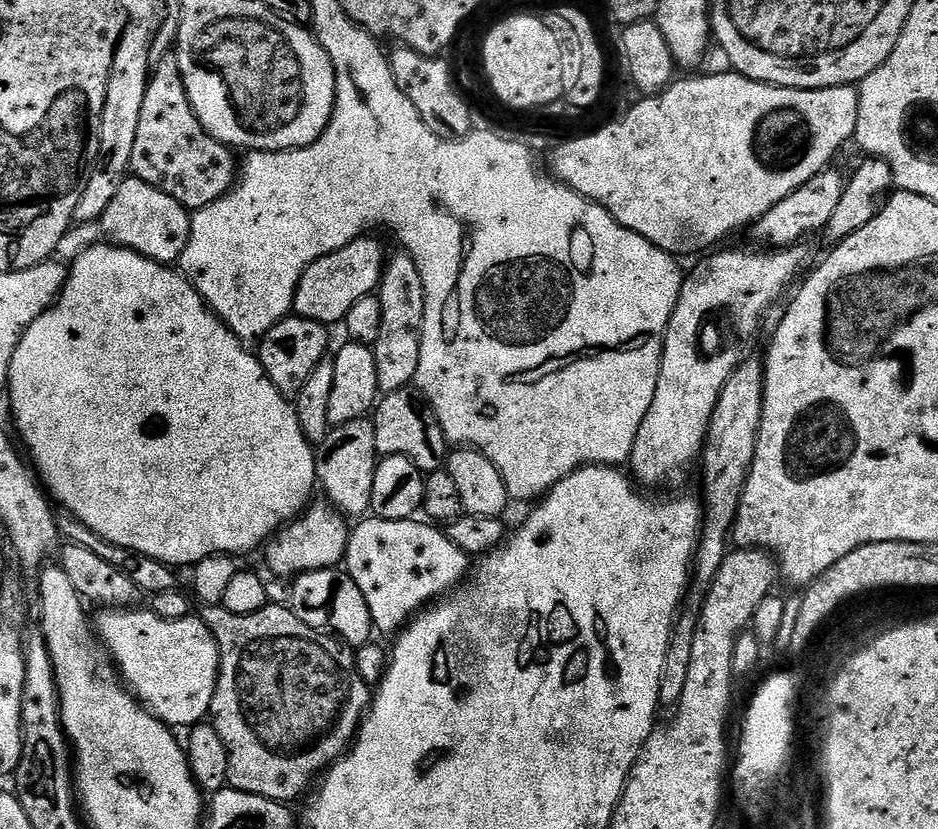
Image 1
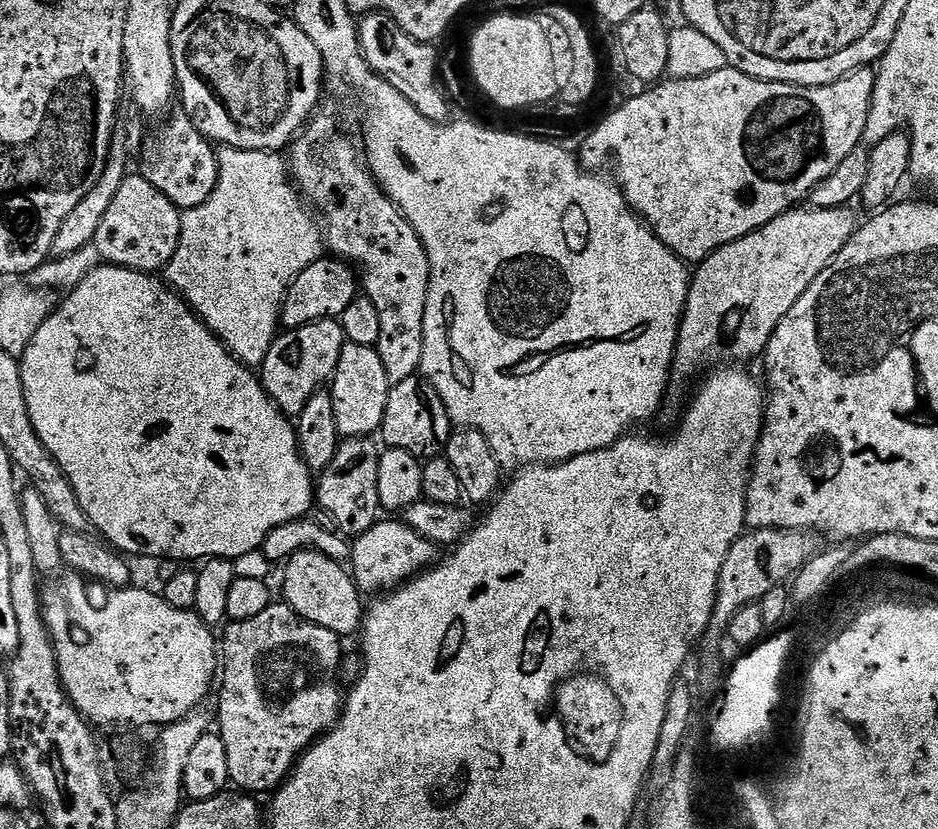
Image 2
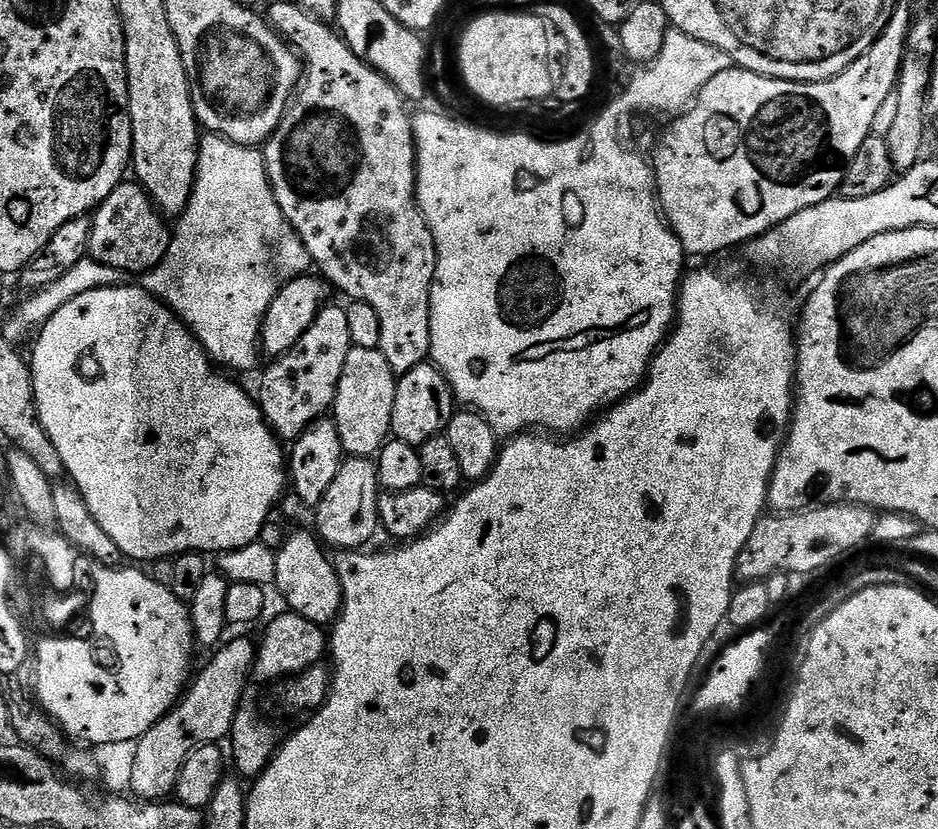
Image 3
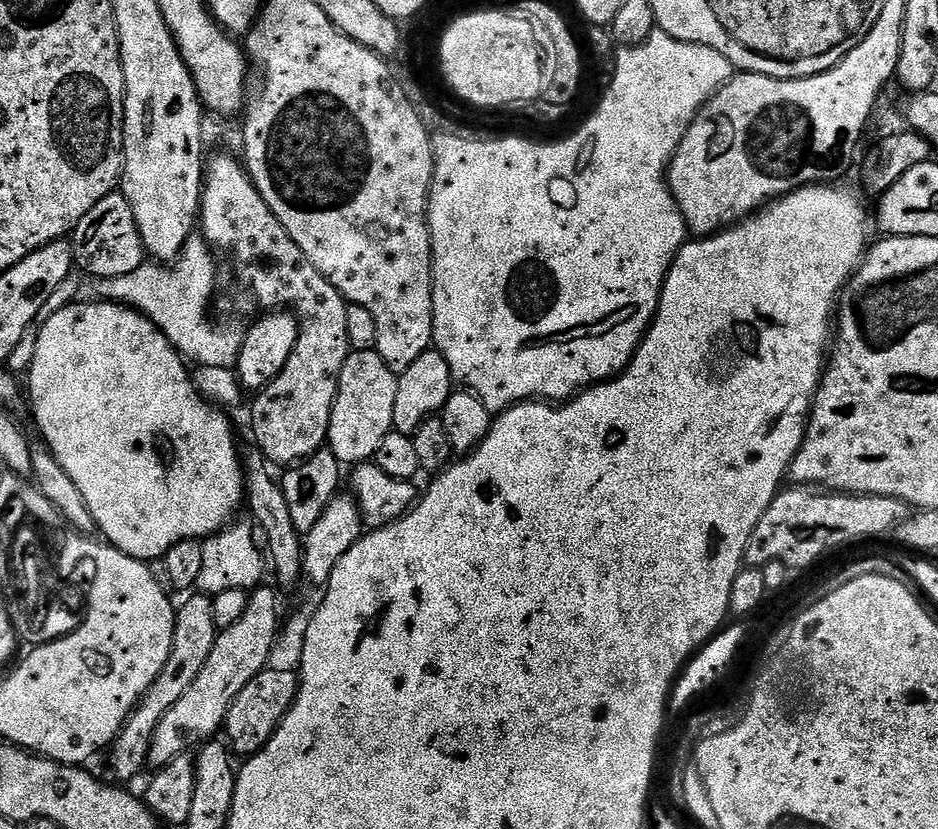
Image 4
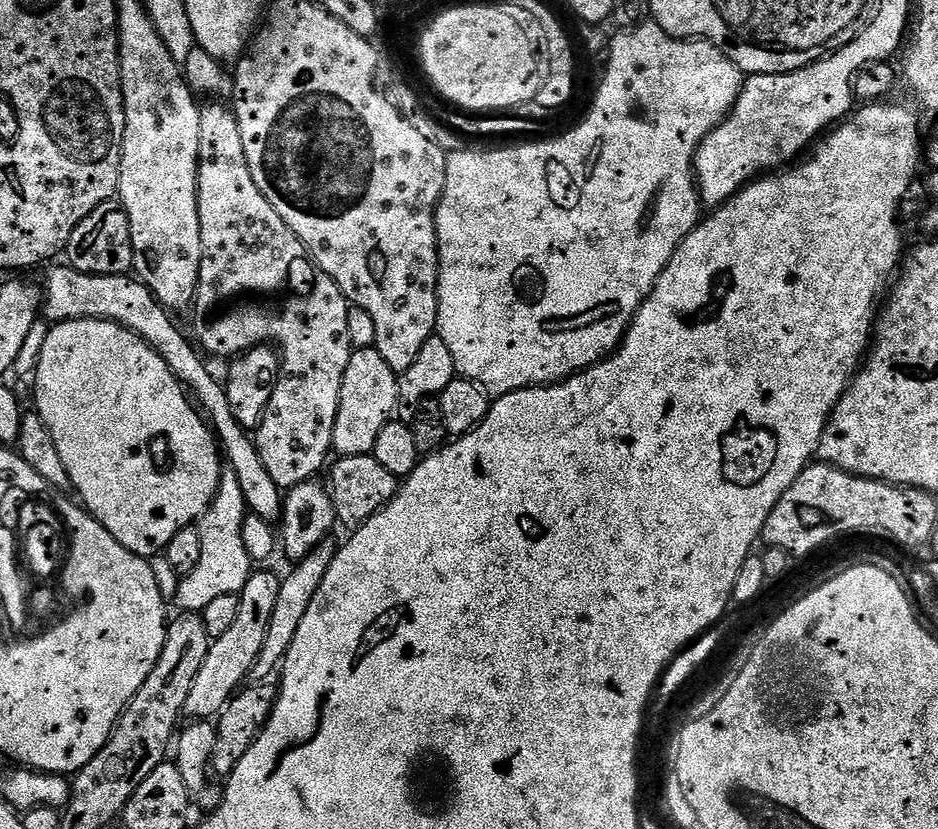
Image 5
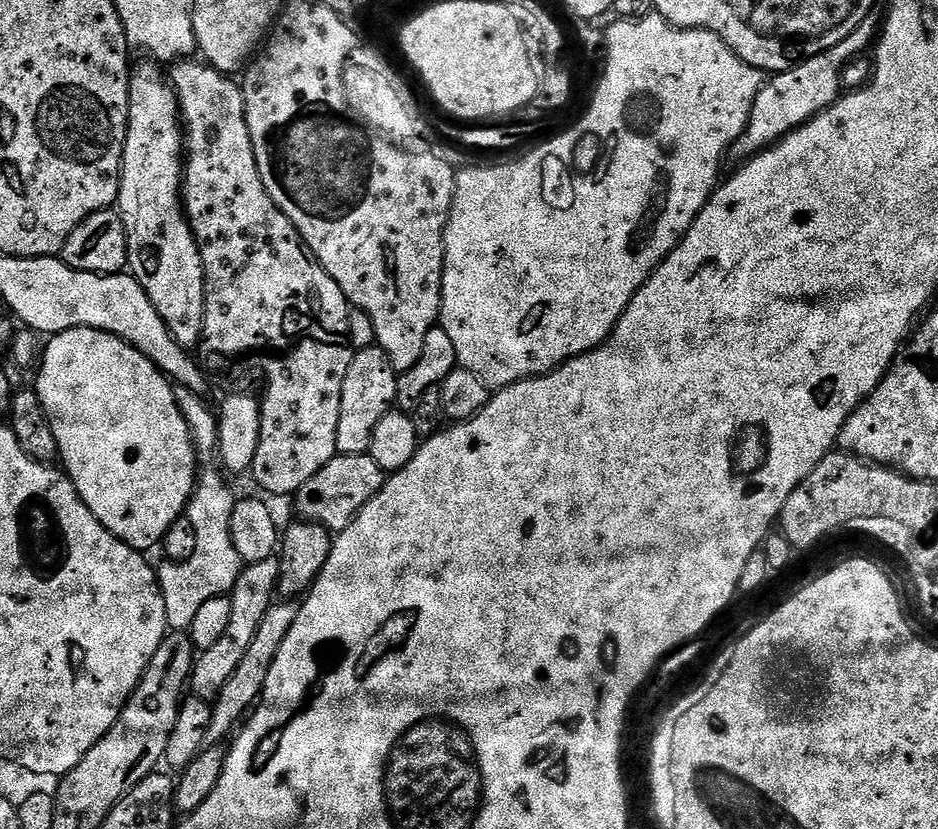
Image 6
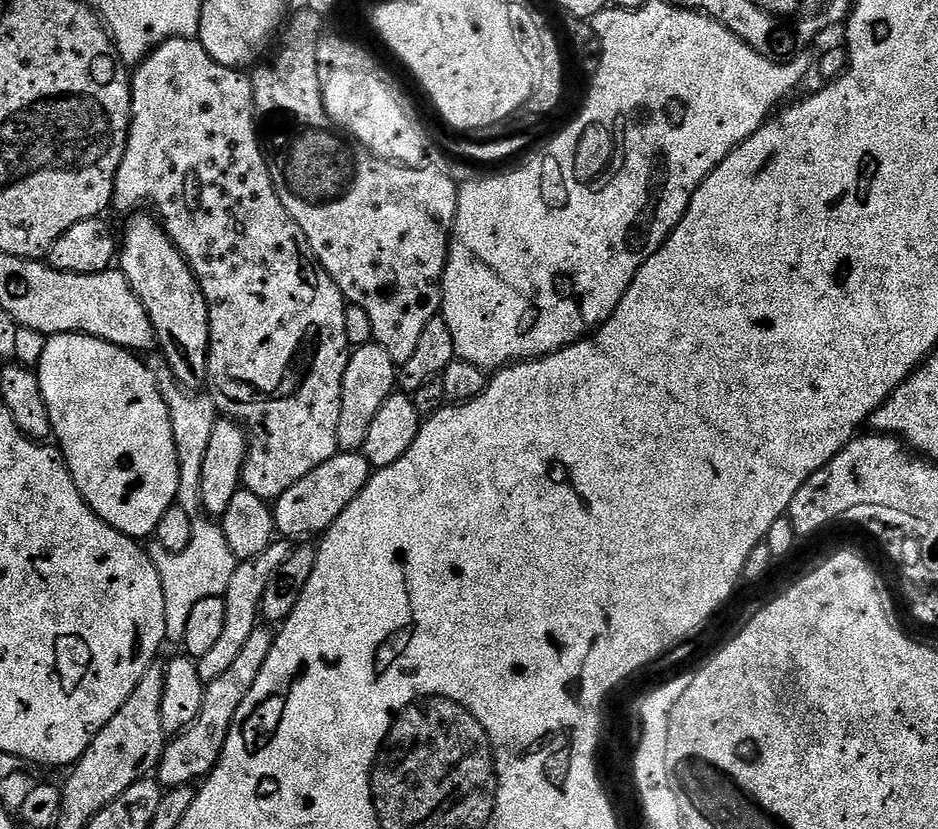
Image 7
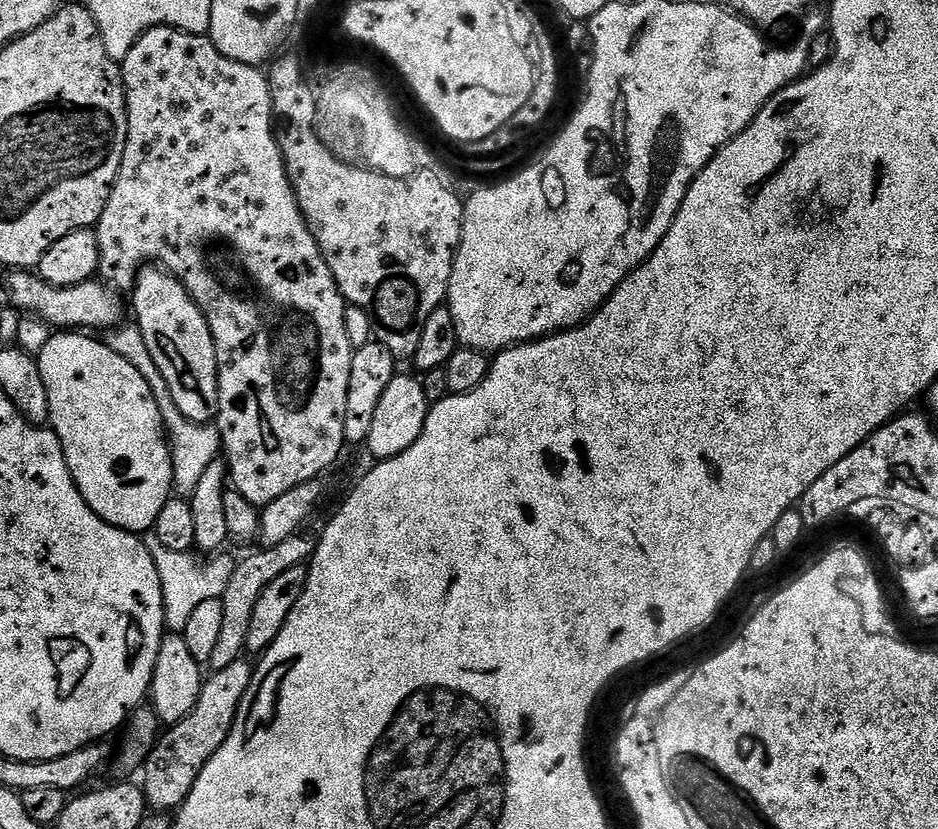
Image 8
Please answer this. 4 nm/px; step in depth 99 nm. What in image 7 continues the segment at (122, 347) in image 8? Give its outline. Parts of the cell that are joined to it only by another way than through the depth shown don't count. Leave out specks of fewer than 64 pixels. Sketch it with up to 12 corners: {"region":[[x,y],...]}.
{"region":[[162,354],[146,363],[168,407],[178,497],[200,499],[200,467],[218,419],[211,395],[176,380]]}

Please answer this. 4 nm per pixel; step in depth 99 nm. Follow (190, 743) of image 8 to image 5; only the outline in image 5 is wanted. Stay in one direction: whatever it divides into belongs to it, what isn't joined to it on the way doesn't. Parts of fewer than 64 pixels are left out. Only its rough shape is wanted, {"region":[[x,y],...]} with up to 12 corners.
{"region":[[318,545],[281,579],[251,679],[277,675],[338,548]]}

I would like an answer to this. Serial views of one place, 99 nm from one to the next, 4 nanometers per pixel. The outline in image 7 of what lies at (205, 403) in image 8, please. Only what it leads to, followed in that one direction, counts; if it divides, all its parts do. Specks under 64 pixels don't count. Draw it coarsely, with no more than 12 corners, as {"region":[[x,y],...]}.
{"region":[[155,215],[122,232],[118,268],[182,387],[208,378],[208,307]]}

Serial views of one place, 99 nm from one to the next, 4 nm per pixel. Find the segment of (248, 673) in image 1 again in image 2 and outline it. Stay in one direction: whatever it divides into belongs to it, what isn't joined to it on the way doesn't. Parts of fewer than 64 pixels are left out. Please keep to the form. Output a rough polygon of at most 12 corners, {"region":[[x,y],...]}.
{"region":[[273,602],[222,636],[230,781],[271,793],[342,711],[341,637]]}

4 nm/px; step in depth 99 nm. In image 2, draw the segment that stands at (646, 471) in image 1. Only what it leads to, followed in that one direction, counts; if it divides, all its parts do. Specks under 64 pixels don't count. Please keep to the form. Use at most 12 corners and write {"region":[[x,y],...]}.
{"region":[[797,206],[699,261],[672,372],[757,359],[852,240]]}

